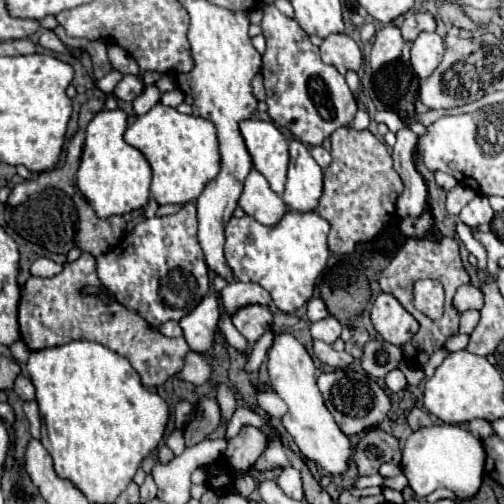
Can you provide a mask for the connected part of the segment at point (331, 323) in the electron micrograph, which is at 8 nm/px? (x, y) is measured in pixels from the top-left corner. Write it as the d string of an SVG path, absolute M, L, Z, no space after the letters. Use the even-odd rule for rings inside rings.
M327 316L327 318L311 324L311 336L315 340L323 340L323 342L331 344L341 336L341 324L335 316Z

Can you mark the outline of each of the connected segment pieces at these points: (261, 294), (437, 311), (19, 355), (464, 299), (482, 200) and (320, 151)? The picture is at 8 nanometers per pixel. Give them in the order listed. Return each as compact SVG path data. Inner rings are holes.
M231 282L221 290L221 302L225 312L231 316L239 306L251 306L251 304L261 304L269 306L271 296L265 288L253 282Z
M415 280L413 282L413 304L419 312L431 320L443 316L443 286L437 280Z
M18 340L12 346L10 346L12 357L19 363L27 362L30 356L30 350L23 340Z
M463 284L457 292L455 292L455 298L453 298L453 306L459 310L459 312L465 312L465 310L481 310L483 308L483 292L481 288L473 286L473 284Z
M477 194L475 200L471 200L459 214L459 220L465 222L467 226L475 228L475 226L487 226L493 220L493 208L487 200L487 196Z
M313 146L311 148L311 156L315 158L315 162L325 170L331 164L331 154L323 148L323 146Z

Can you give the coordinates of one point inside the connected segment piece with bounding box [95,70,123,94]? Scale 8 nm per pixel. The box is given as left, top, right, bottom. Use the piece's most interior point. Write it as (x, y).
(107, 83)

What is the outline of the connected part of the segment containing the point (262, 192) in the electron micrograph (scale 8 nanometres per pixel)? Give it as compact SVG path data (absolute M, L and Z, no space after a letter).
M251 170L251 174L247 176L239 206L247 212L247 216L265 226L275 226L287 212L281 196L271 190L267 178L263 178L263 174L259 174L257 170Z

